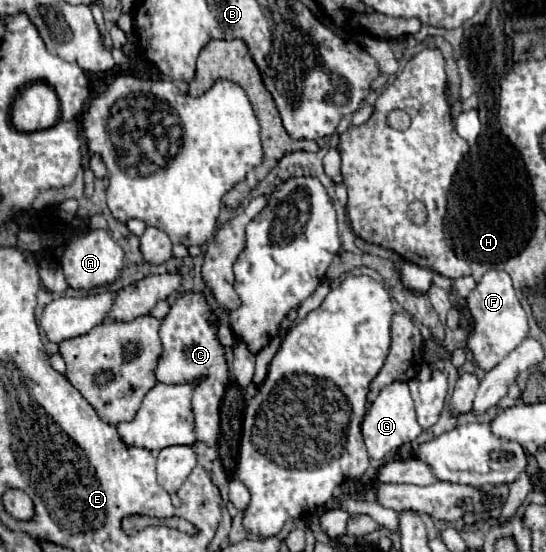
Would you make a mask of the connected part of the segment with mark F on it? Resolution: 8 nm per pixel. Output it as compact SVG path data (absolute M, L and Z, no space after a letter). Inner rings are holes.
M488 271L476 285L476 289L466 297L466 301L474 317L474 333L468 339L468 349L474 353L476 363L488 371L526 339L528 335L526 311L522 309L518 295L514 295L512 279L508 279L506 271Z

